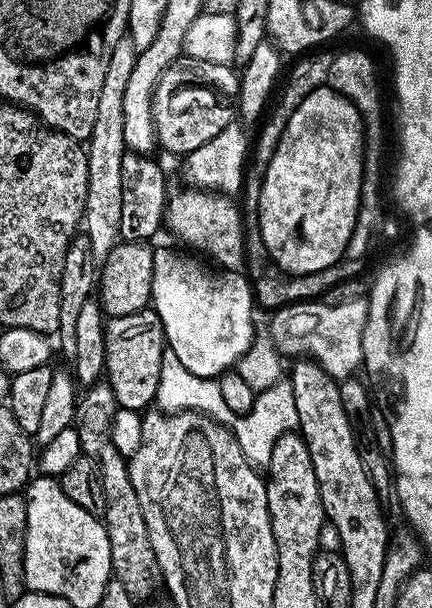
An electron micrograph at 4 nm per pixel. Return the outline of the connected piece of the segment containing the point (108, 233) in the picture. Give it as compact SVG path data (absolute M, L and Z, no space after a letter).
M127 35L118 39L114 55L110 55L110 63L106 66L106 79L102 79L102 95L98 95L98 115L94 119L94 131L86 141L88 190L82 227L90 239L92 258L97 263L103 263L121 240L122 159L126 152L122 135L122 99L126 96L126 82L130 80L130 71L134 71L137 52Z

